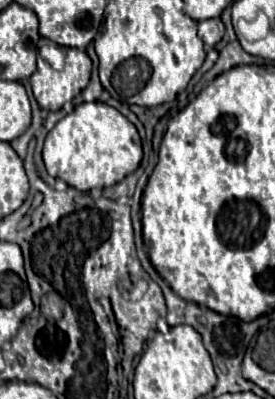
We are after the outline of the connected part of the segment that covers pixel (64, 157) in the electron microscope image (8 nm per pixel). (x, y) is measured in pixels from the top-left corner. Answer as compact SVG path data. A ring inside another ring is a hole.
M83 102L79 106L75 106L75 110L71 114L67 114L65 118L61 118L53 130L47 134L45 138L45 146L43 146L43 162L47 172L53 178L61 178L63 182L67 182L69 186L81 190L81 192L89 192L91 188L105 188L105 186L113 186L117 182L121 182L127 174L135 172L139 162L143 158L143 148L141 148L141 138L137 128L113 106L107 106L103 102Z

